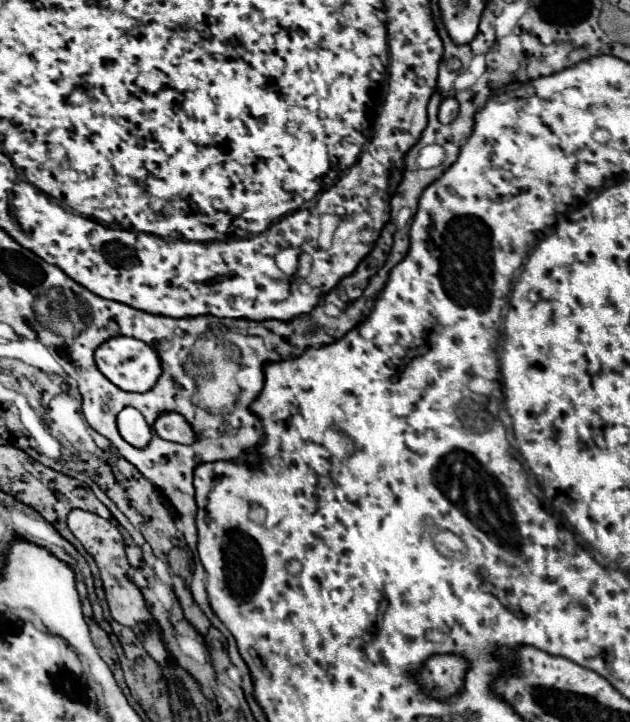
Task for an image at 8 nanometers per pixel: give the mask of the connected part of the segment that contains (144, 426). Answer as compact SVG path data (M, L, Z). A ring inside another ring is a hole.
M123 408L117 416L119 434L135 448L145 448L151 440L151 428L137 408Z

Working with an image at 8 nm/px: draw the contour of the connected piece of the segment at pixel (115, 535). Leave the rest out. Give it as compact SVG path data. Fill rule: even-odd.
M77 508L69 512L67 524L69 524L69 530L75 534L75 538L79 538L79 542L85 546L85 550L95 558L95 562L101 570L103 588L105 588L105 594L107 594L107 604L109 604L113 620L117 620L123 626L137 626L141 616L143 616L141 604L145 604L145 598L143 598L141 590L127 578L129 562L125 558L123 536L119 534L119 530L109 520L93 514L93 512L77 510Z

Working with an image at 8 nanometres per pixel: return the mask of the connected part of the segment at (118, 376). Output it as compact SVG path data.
M115 336L105 340L97 350L95 350L95 364L99 372L109 378L115 386L127 392L147 392L155 386L159 374L161 374L161 362L159 356L153 348L149 348L145 342L129 336Z

